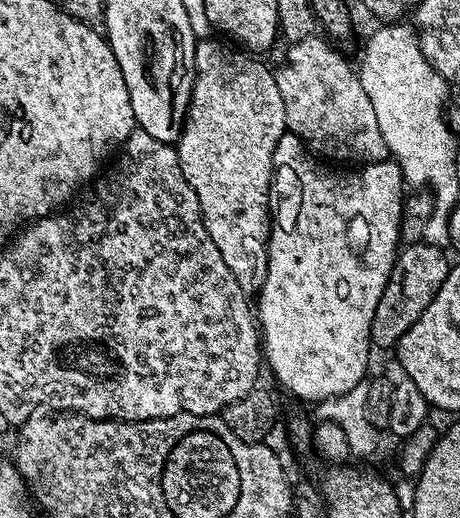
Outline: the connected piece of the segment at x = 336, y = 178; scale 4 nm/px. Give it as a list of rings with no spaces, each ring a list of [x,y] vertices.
[[[285,131],[282,138],[278,138],[274,158],[272,159],[272,192],[274,193],[274,219],[270,224],[268,234],[268,269],[266,270],[266,282],[258,293],[260,305],[254,308],[258,317],[260,339],[262,341],[262,360],[272,371],[272,376],[292,396],[300,400],[314,400],[323,402],[334,397],[346,394],[365,379],[364,371],[368,368],[368,348],[372,344],[370,326],[374,322],[374,310],[378,310],[378,298],[382,298],[382,290],[392,273],[392,267],[401,247],[400,219],[404,209],[404,197],[406,195],[406,181],[399,164],[385,158],[363,165],[361,172],[335,172],[327,168],[327,163],[321,162],[304,143],[292,132]]]

